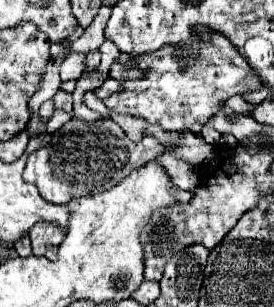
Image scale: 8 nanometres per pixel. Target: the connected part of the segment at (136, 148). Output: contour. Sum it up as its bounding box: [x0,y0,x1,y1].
[23,120,165,204]

